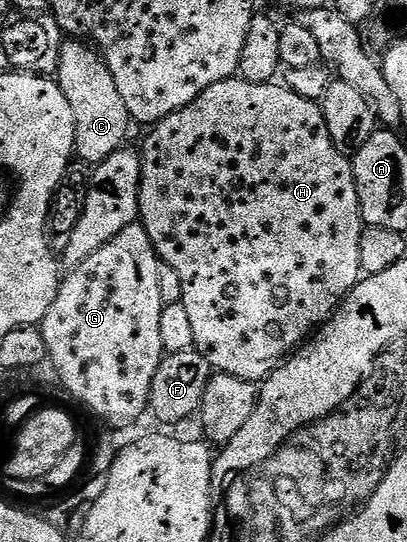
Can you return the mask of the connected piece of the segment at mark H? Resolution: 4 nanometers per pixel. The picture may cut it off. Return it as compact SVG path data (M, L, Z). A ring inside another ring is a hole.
M241 78L221 80L208 86L208 90L201 92L193 104L158 121L151 132L154 133L146 140L146 150L140 154L142 189L138 215L140 223L152 238L154 249L158 251L158 259L180 274L181 303L184 310L188 310L188 319L192 321L194 348L204 358L208 358L214 372L261 382L272 375L311 333L321 328L337 312L338 305L363 279L360 238L364 221L351 157L332 142L321 103L304 98L278 82L253 84Z

